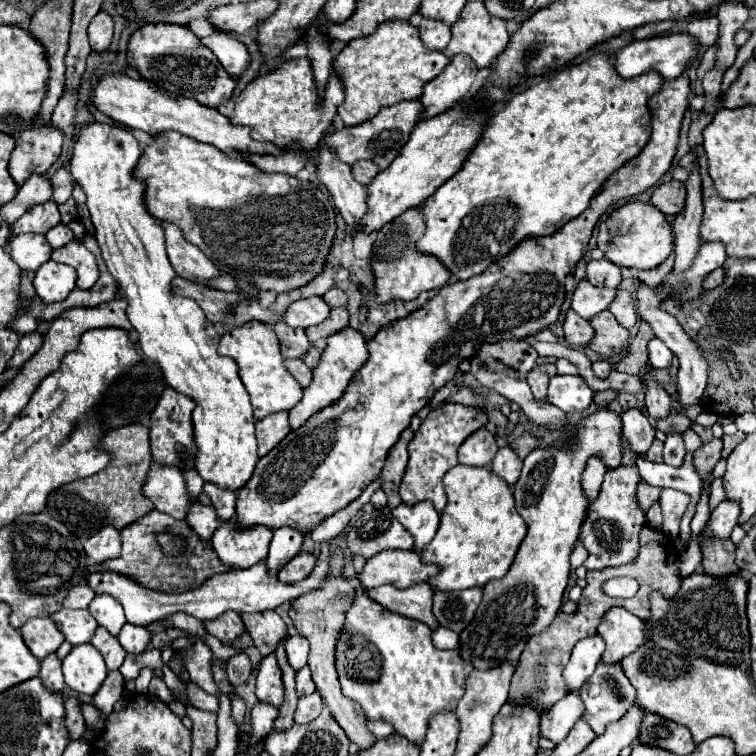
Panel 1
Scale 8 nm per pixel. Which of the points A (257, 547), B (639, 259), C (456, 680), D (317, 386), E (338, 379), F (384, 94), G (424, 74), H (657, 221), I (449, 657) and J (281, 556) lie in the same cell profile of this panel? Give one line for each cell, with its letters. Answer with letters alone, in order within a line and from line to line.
A
B H
C I
D E
F G
J

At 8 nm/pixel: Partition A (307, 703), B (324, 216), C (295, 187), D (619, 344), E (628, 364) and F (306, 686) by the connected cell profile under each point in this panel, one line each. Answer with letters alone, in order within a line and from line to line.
A
B C
D
E
F

